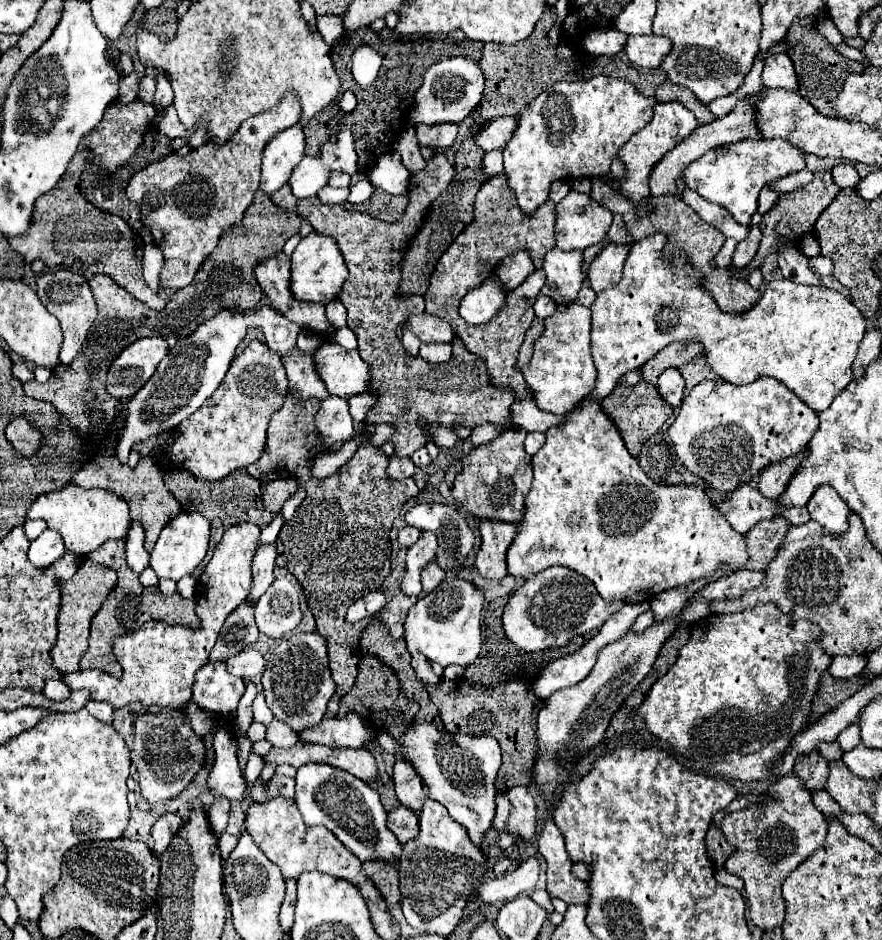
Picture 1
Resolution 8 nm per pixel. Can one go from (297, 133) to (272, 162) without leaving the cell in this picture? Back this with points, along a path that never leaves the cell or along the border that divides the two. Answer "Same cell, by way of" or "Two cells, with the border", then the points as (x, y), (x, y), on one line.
Same cell, by way of (282, 145)

